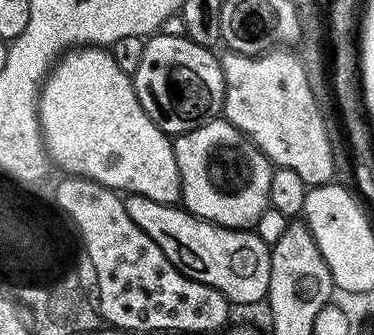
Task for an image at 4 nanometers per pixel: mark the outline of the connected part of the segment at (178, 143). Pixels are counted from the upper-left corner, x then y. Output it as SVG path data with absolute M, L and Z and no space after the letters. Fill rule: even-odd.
M222 116L201 124L201 128L193 128L193 132L178 135L174 139L173 145L177 172L183 185L181 202L189 213L196 214L206 222L216 222L218 226L254 227L269 205L269 180L273 163L262 152L256 150L251 141L232 122L228 122Z

